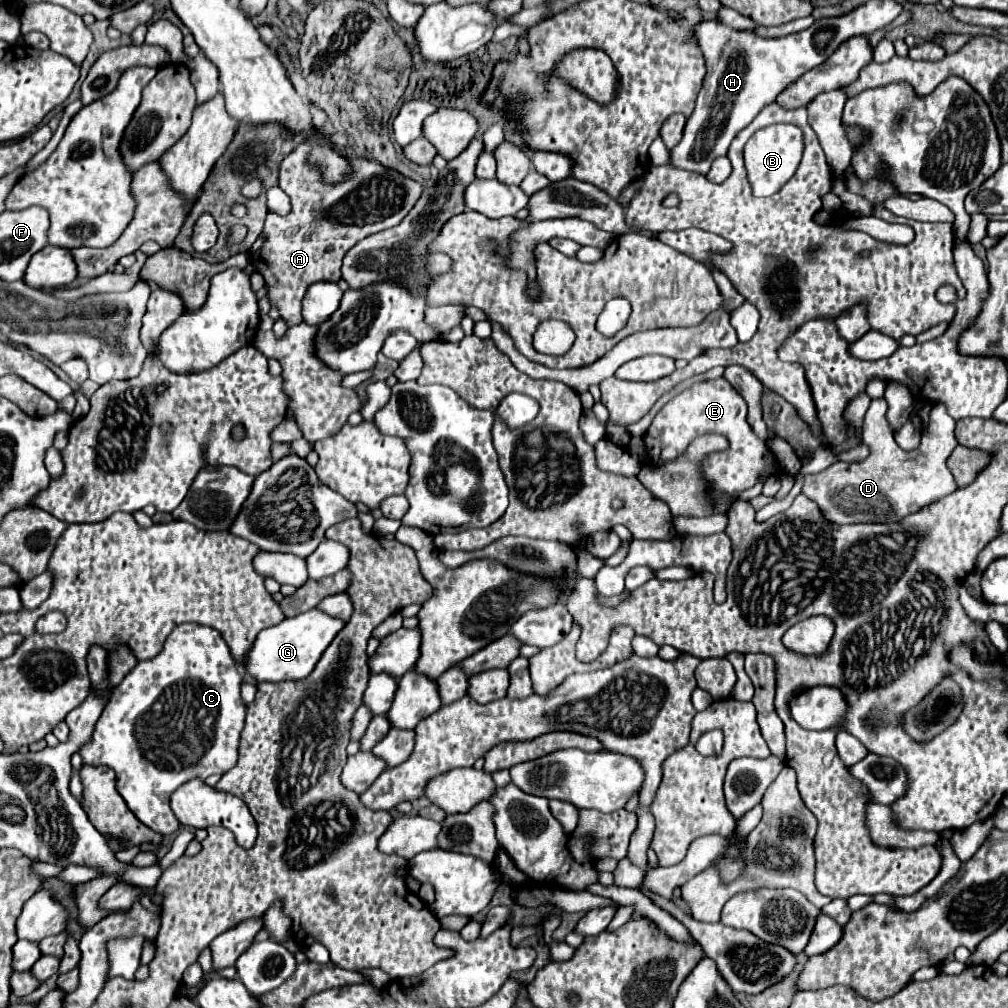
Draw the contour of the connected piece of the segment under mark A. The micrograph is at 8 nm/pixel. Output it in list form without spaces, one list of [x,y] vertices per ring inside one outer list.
[[[300,144],[282,160],[278,186],[290,196],[292,210],[286,216],[268,212],[262,230],[264,244],[260,250],[250,252],[250,262],[264,276],[264,284],[268,286],[270,306],[278,308],[280,318],[288,326],[300,324],[302,298],[310,284],[318,280],[338,282],[346,250],[370,234],[400,224],[422,194],[418,182],[380,166],[378,162],[362,160],[350,148],[342,146],[340,152],[352,160],[354,176],[336,186],[320,184],[318,170],[306,162],[308,150],[308,144]]]

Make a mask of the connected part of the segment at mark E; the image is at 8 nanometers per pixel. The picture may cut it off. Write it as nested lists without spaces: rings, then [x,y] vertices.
[[[712,380],[712,382],[700,382],[692,388],[678,394],[674,400],[670,400],[654,418],[652,426],[644,434],[644,442],[648,448],[648,462],[654,466],[660,466],[668,460],[674,460],[680,456],[688,444],[704,434],[722,434],[728,438],[730,448],[718,454],[710,454],[702,466],[704,476],[712,484],[712,494],[738,494],[740,490],[750,488],[760,472],[764,470],[764,454],[768,452],[768,446],[764,440],[760,440],[750,424],[746,422],[746,402],[742,396],[724,380]]]

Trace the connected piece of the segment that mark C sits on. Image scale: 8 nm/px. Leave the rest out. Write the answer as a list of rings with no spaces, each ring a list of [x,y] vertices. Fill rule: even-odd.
[[[184,622],[170,632],[158,656],[138,662],[114,688],[110,702],[94,726],[92,740],[86,742],[78,754],[86,764],[114,768],[118,776],[116,789],[134,816],[158,834],[172,834],[180,822],[170,808],[170,794],[192,778],[206,780],[212,774],[226,774],[236,764],[238,740],[246,716],[246,704],[240,698],[242,682],[242,672],[232,660],[224,638],[210,626]]]

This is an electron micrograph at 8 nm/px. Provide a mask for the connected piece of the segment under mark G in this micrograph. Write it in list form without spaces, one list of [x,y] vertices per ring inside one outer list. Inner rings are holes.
[[[308,610],[294,618],[284,618],[280,624],[266,628],[258,634],[248,656],[244,658],[244,672],[256,682],[282,682],[282,680],[302,680],[312,674],[322,652],[340,632],[346,622],[336,620],[320,610]]]

